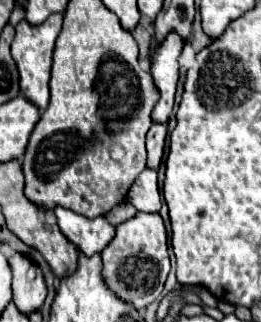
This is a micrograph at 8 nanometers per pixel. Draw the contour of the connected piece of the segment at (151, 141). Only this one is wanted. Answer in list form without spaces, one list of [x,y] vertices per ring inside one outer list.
[[[152,124],[146,136],[146,150],[148,150],[148,164],[146,168],[158,170],[164,154],[164,142],[166,142],[166,126],[164,124]]]

